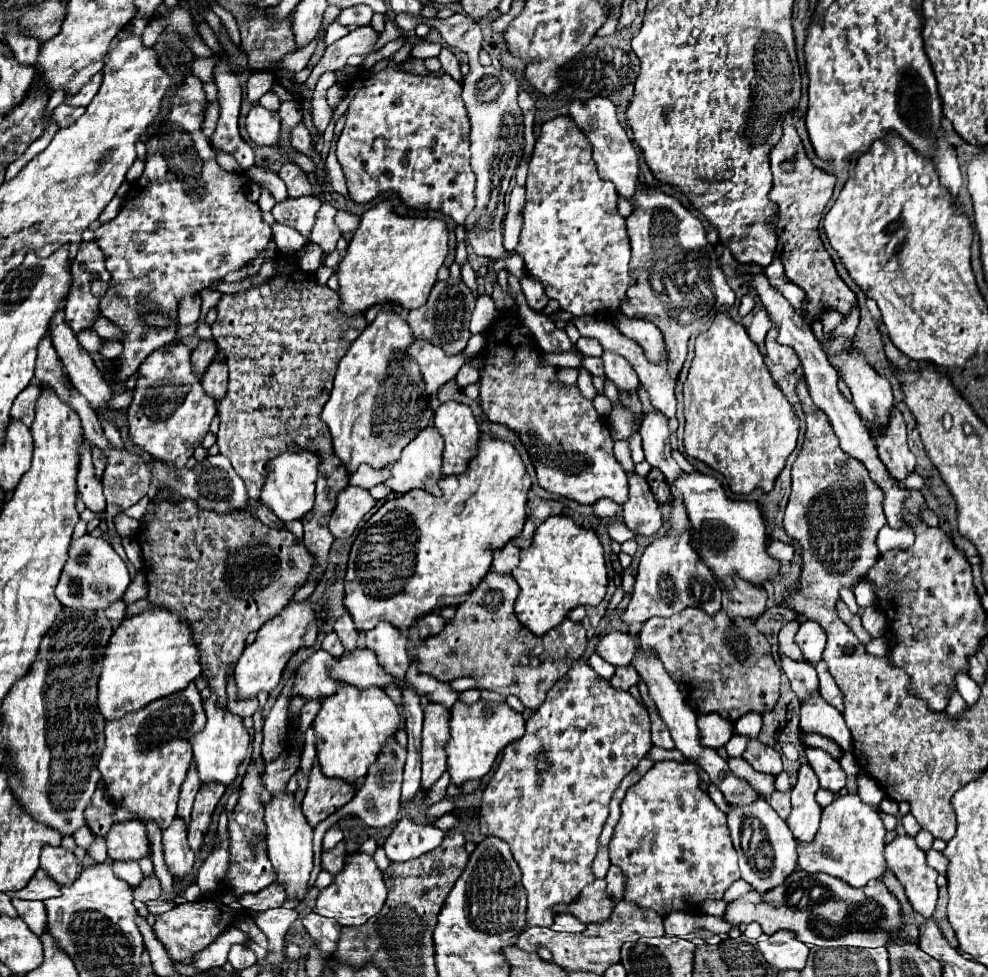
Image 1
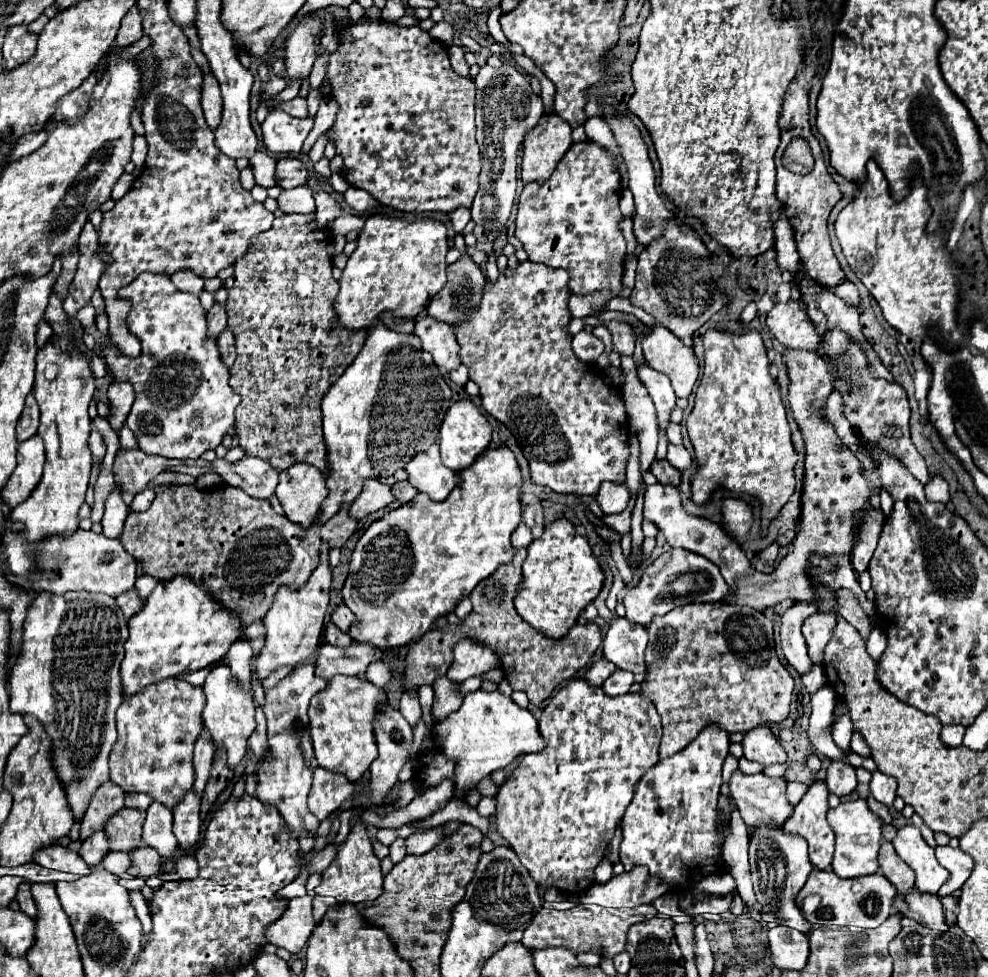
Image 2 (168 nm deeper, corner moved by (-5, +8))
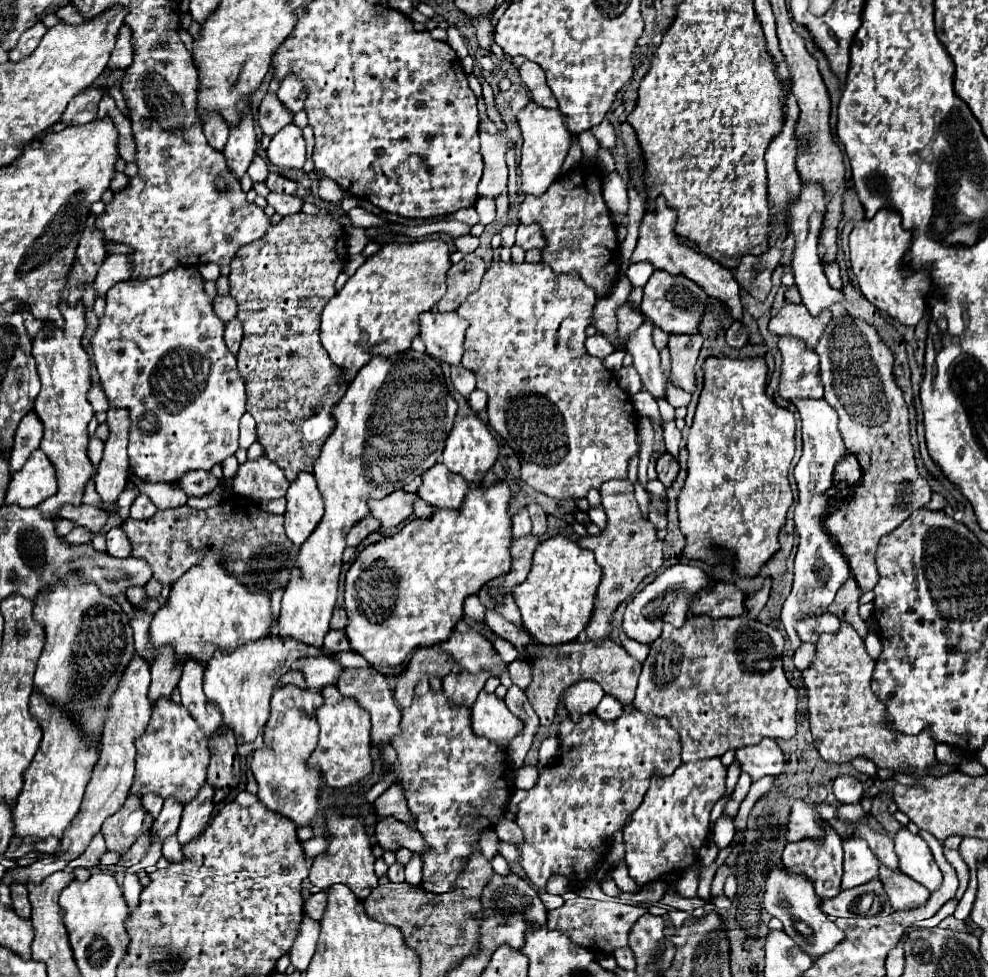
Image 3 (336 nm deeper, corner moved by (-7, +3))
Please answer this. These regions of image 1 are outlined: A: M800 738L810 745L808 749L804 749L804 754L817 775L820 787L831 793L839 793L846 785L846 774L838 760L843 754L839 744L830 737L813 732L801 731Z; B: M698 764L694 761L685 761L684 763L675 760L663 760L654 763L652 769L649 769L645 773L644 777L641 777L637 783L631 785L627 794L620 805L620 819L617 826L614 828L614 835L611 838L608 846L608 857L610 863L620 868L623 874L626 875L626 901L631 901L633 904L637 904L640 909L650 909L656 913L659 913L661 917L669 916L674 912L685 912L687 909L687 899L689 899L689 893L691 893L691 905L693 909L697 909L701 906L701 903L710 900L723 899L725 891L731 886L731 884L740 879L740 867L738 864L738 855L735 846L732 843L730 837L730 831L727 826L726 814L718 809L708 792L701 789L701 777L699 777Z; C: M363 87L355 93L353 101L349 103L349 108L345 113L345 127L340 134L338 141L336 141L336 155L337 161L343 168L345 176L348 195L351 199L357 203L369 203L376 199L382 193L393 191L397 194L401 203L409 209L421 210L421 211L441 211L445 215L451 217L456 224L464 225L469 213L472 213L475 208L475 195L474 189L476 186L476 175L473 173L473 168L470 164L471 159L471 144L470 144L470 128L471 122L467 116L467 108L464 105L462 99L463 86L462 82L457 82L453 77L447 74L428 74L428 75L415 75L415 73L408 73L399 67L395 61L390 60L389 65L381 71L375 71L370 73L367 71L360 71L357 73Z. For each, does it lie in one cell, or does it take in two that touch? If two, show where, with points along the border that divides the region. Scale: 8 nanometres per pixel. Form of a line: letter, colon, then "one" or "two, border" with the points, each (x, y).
A: two, border (809, 746), (822, 748), (837, 759)
B: one
C: one

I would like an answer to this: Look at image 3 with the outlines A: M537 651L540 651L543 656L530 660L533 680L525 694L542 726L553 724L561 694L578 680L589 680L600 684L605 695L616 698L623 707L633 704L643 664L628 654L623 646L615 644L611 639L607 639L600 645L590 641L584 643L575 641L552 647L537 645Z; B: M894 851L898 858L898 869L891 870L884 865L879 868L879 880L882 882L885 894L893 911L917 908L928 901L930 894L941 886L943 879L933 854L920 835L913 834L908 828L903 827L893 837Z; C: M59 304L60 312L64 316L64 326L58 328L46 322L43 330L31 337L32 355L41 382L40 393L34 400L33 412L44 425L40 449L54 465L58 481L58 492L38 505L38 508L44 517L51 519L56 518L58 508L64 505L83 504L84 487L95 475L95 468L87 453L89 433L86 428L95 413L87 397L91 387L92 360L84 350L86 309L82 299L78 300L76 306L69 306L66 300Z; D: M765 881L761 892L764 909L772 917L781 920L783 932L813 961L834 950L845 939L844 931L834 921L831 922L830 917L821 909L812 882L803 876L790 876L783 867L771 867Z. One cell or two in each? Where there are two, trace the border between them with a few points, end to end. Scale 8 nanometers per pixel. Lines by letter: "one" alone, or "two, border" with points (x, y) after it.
A: one
B: two, border (898, 869), (915, 881), (931, 892)
C: one
D: one

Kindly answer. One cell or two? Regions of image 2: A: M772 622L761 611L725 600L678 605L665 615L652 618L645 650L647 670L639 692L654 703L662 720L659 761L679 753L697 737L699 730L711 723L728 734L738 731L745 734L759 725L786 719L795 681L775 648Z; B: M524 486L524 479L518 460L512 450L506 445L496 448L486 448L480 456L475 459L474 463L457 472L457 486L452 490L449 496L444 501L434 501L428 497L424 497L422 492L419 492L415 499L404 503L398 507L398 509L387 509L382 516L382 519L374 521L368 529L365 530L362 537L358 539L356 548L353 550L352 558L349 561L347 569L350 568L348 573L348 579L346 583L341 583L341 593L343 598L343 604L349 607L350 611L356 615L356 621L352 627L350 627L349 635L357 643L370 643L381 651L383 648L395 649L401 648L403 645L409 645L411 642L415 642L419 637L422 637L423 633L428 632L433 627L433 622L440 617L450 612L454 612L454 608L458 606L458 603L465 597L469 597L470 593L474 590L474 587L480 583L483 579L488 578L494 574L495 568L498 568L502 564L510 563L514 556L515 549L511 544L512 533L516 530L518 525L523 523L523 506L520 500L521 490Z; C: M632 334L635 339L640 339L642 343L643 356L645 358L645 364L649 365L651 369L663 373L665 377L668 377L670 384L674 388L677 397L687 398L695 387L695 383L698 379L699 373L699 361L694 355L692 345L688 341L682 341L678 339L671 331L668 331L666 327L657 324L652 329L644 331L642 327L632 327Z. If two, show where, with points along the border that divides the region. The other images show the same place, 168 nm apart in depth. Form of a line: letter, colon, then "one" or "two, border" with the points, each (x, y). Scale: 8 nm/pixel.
A: one
B: one
C: one

